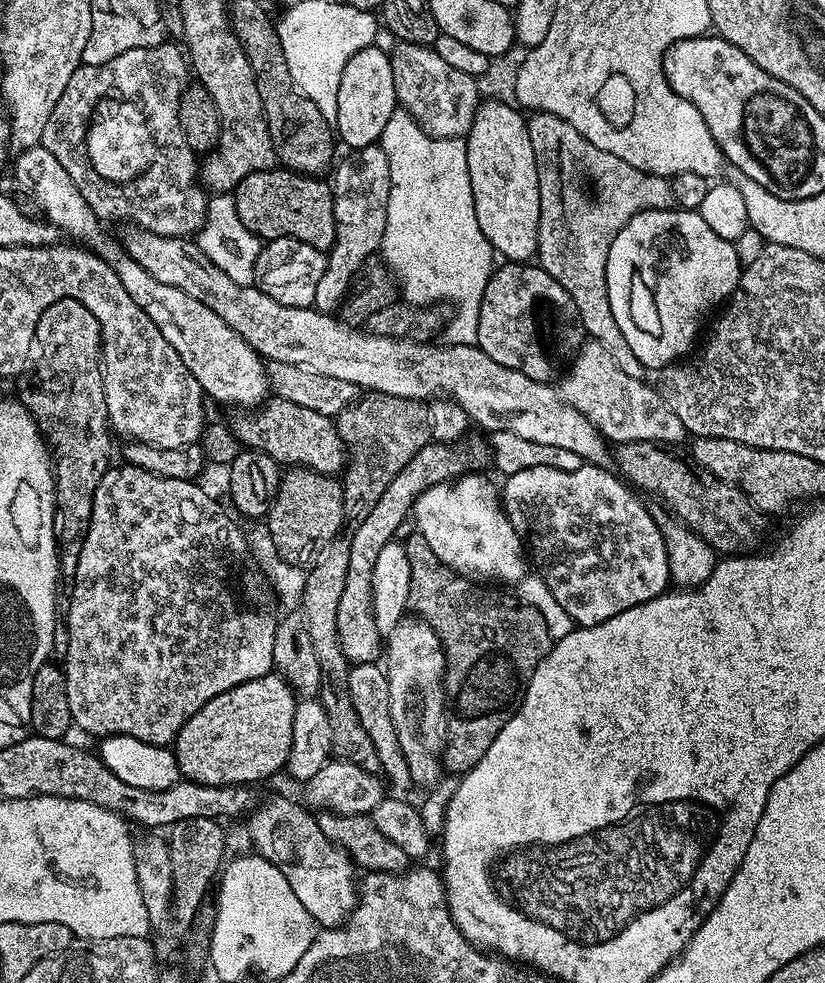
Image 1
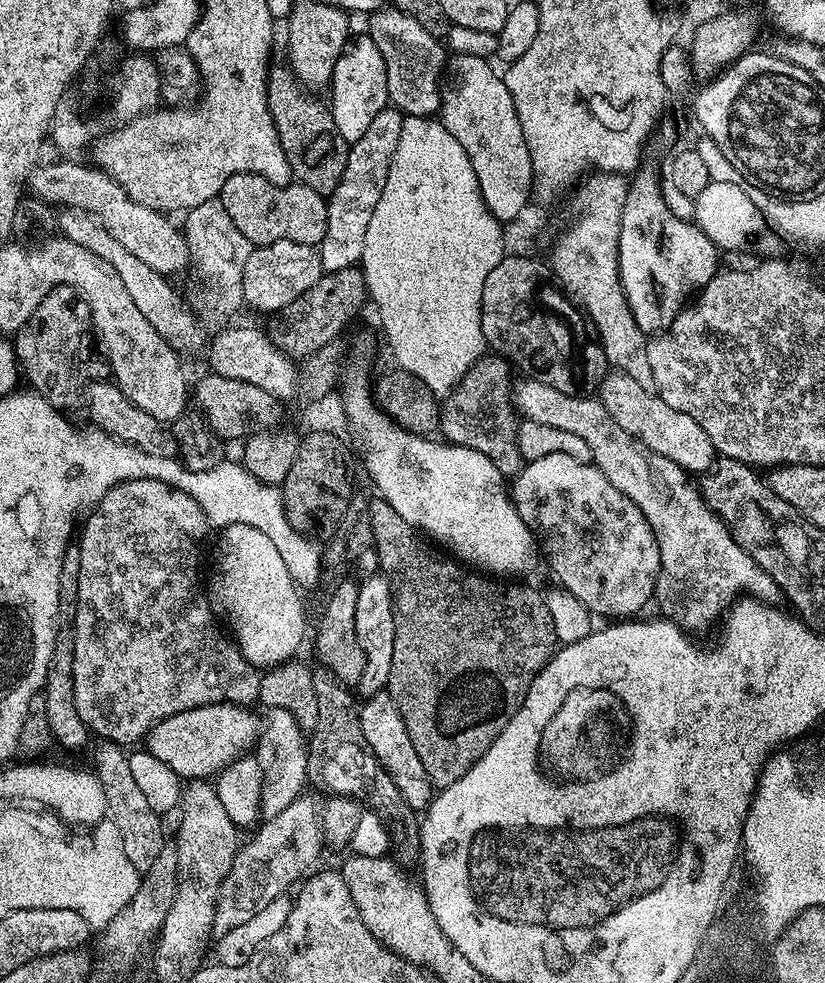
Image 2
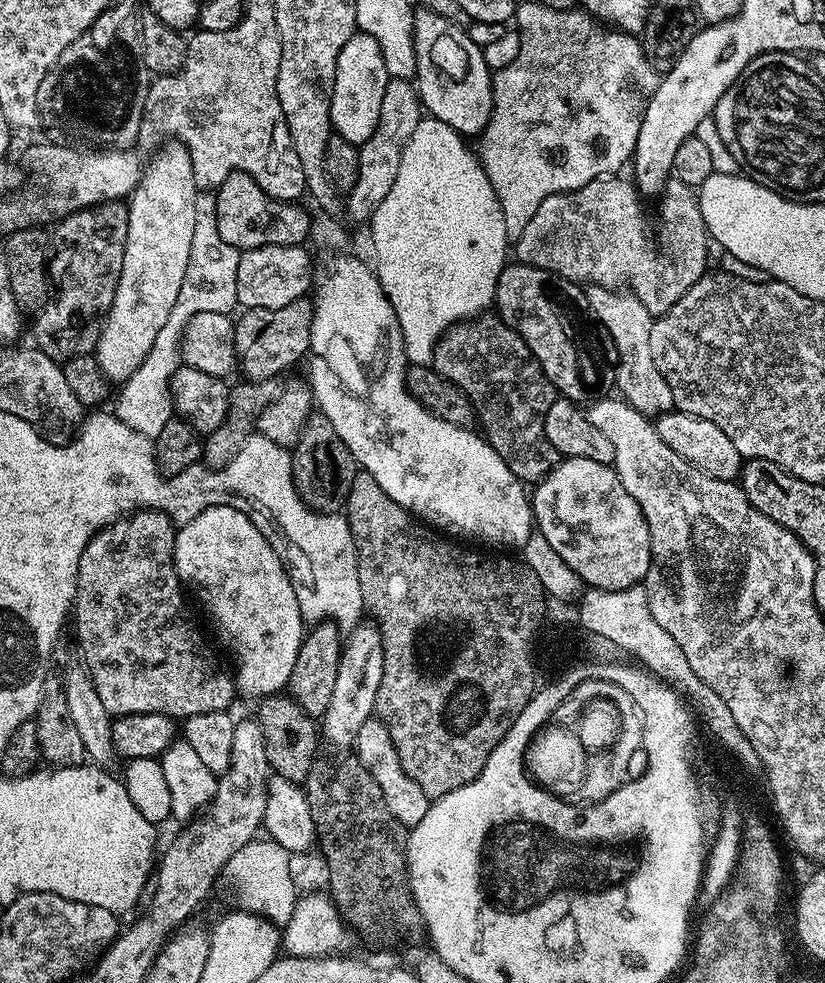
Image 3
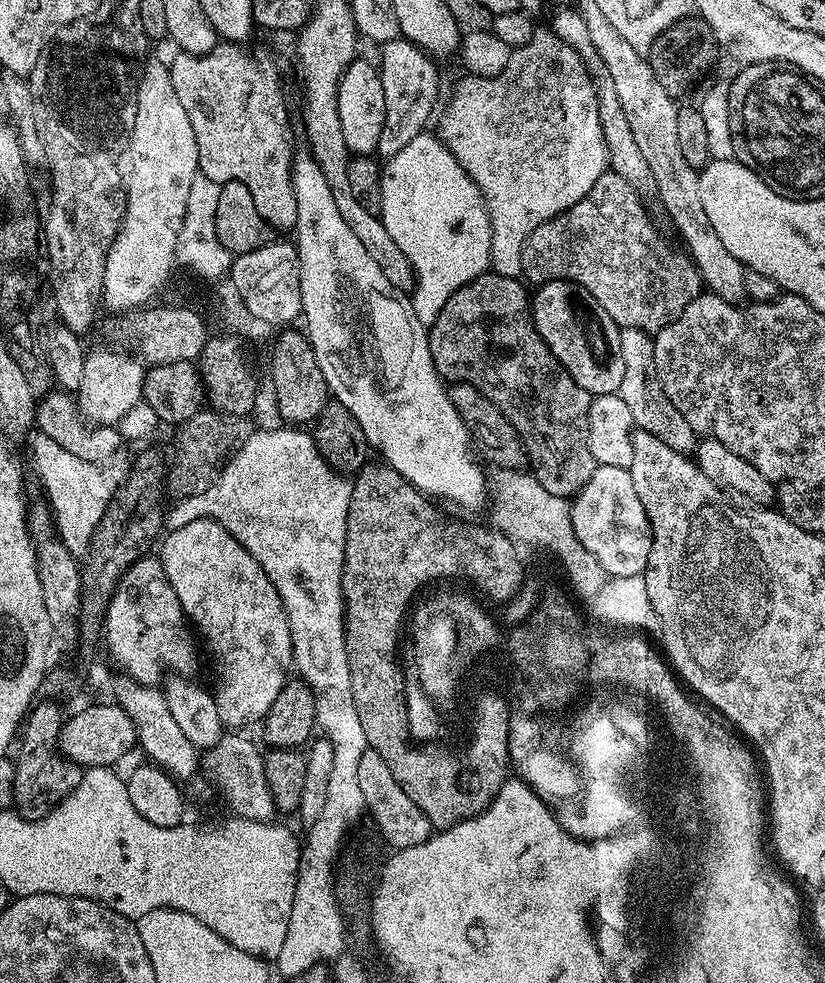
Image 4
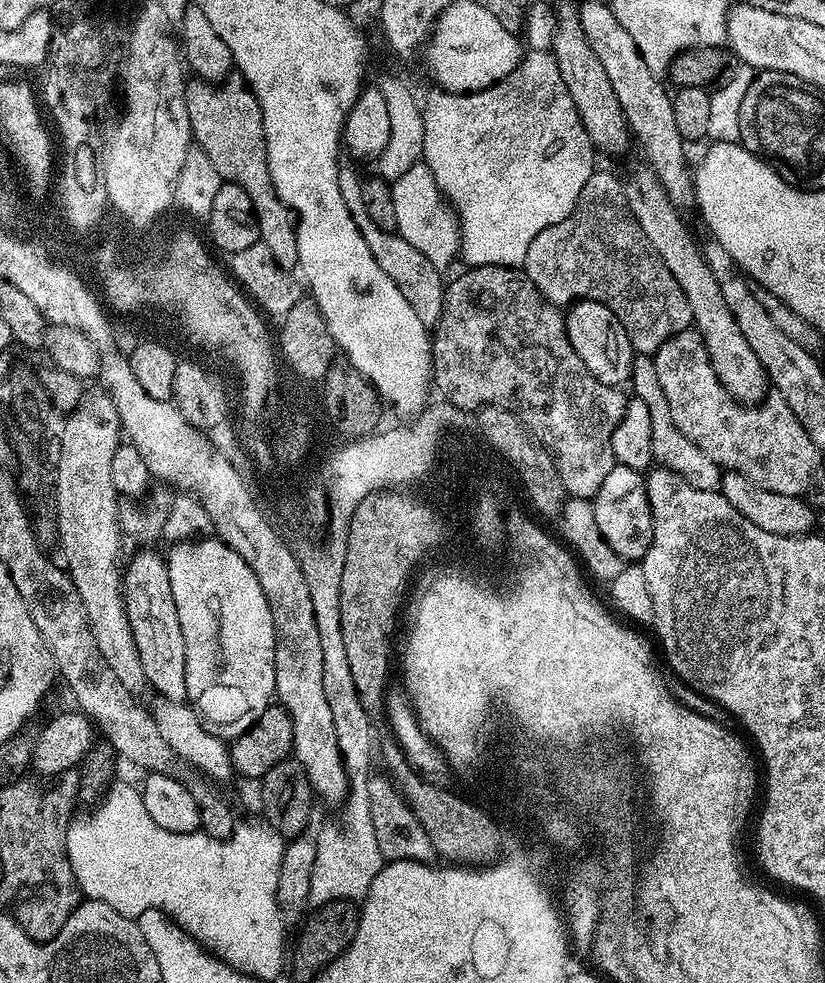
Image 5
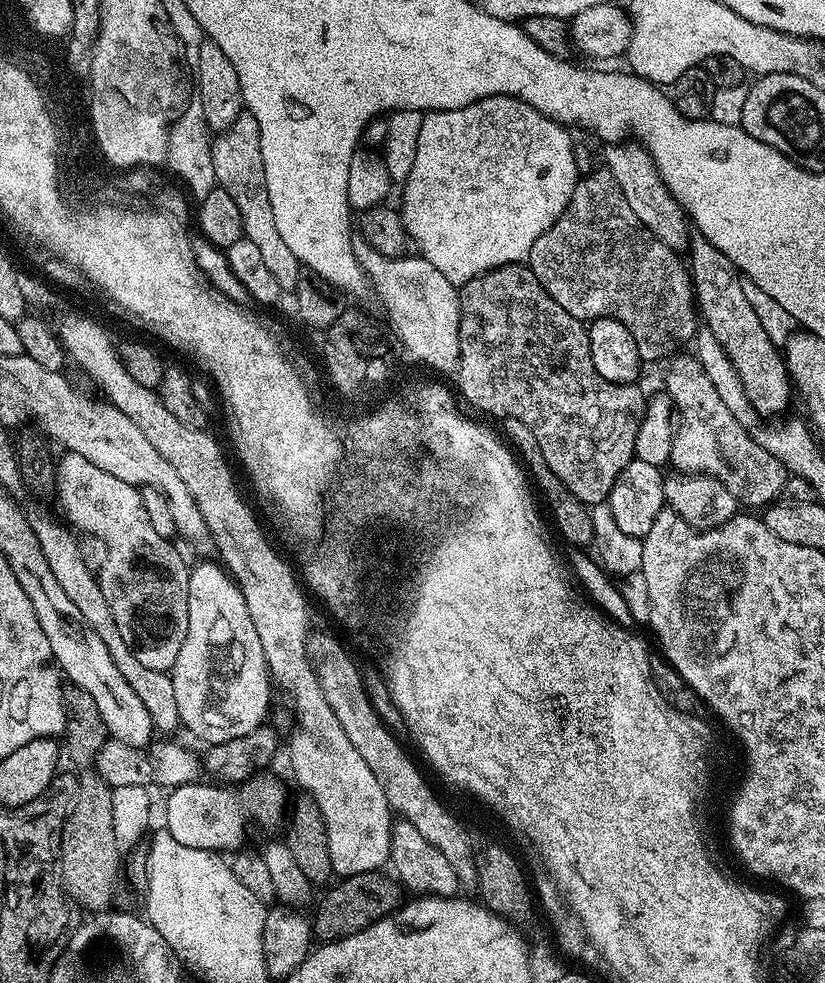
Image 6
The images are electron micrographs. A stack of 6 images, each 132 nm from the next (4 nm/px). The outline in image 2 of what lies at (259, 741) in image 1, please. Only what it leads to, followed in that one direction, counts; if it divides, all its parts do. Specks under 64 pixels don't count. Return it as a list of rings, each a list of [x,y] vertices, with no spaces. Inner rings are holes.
[[[225,702],[207,704],[194,710],[182,710],[162,718],[151,728],[146,737],[146,750],[158,758],[158,762],[170,766],[181,781],[207,781],[215,777],[233,760],[245,755],[248,748],[257,743],[262,723],[259,715],[252,713],[251,707]],[[209,776],[209,777],[208,777]]]

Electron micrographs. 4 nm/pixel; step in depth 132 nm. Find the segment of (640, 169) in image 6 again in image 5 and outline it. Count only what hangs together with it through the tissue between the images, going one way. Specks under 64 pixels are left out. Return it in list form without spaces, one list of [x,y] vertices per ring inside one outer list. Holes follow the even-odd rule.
[[[575,7],[556,8],[556,29],[550,49],[558,62],[558,70],[562,70],[562,82],[566,82],[566,90],[574,98],[574,106],[590,134],[596,149],[608,152],[620,152],[630,142],[628,123],[624,117],[622,106],[618,102],[618,94],[614,94],[614,86],[610,86],[610,77],[602,62],[598,62],[594,50],[590,50],[590,42],[586,42],[586,34],[580,25],[580,18]]]

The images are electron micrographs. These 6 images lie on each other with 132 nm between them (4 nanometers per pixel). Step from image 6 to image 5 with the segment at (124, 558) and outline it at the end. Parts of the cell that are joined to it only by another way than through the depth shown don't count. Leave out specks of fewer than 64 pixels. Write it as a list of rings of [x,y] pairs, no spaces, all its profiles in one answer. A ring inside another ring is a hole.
[[[140,552],[132,561],[127,561],[122,572],[124,585],[124,609],[134,636],[134,646],[140,655],[144,678],[149,689],[153,688],[157,697],[173,700],[179,704],[188,699],[186,690],[186,646],[182,642],[182,626],[178,626],[178,606],[174,606],[174,594],[170,594],[170,570],[168,561],[156,552]]]

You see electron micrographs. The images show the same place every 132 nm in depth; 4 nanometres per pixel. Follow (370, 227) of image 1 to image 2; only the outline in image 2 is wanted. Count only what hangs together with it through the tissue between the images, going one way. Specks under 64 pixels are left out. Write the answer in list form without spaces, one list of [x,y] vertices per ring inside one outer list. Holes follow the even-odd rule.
[[[395,106],[383,108],[370,121],[370,127],[366,129],[366,134],[362,134],[362,138],[351,141],[346,170],[342,174],[342,182],[338,182],[336,189],[327,197],[326,234],[324,241],[318,245],[320,266],[324,272],[337,272],[359,265],[362,258],[362,246],[366,242],[366,229],[370,226],[374,206],[378,206],[378,198],[382,198],[382,190],[386,186],[386,178],[390,174],[390,162],[394,158],[394,150],[398,150],[398,138],[402,138],[404,118],[404,113]]]

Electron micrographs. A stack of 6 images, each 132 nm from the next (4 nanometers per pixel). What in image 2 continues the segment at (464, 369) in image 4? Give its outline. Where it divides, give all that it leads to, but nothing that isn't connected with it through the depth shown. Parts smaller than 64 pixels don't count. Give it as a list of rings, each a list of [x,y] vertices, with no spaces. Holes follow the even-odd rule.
[[[485,354],[477,360],[458,386],[443,397],[440,409],[439,435],[447,443],[466,446],[486,454],[498,466],[505,478],[514,478],[524,468],[525,461],[516,441],[517,413],[514,411],[513,369],[507,360],[495,354]]]

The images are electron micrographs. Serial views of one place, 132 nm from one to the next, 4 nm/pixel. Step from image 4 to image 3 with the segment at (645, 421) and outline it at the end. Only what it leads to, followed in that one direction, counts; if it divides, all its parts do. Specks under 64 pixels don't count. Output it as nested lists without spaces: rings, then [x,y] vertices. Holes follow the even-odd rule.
[[[592,286],[587,289],[586,295],[591,315],[606,328],[618,354],[618,362],[614,366],[617,393],[632,408],[649,418],[673,411],[675,404],[669,383],[662,377],[662,372],[651,357],[650,333],[654,317],[646,310],[646,306],[642,306],[642,302],[638,302],[638,298],[627,290]]]

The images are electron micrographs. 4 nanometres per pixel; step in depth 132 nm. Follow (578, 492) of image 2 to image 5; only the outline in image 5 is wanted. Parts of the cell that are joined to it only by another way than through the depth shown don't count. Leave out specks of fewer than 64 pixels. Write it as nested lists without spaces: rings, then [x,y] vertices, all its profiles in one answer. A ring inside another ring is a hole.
[[[616,463],[591,501],[598,530],[602,530],[602,538],[610,542],[614,552],[625,562],[643,561],[652,545],[652,511],[645,477],[635,468]]]

